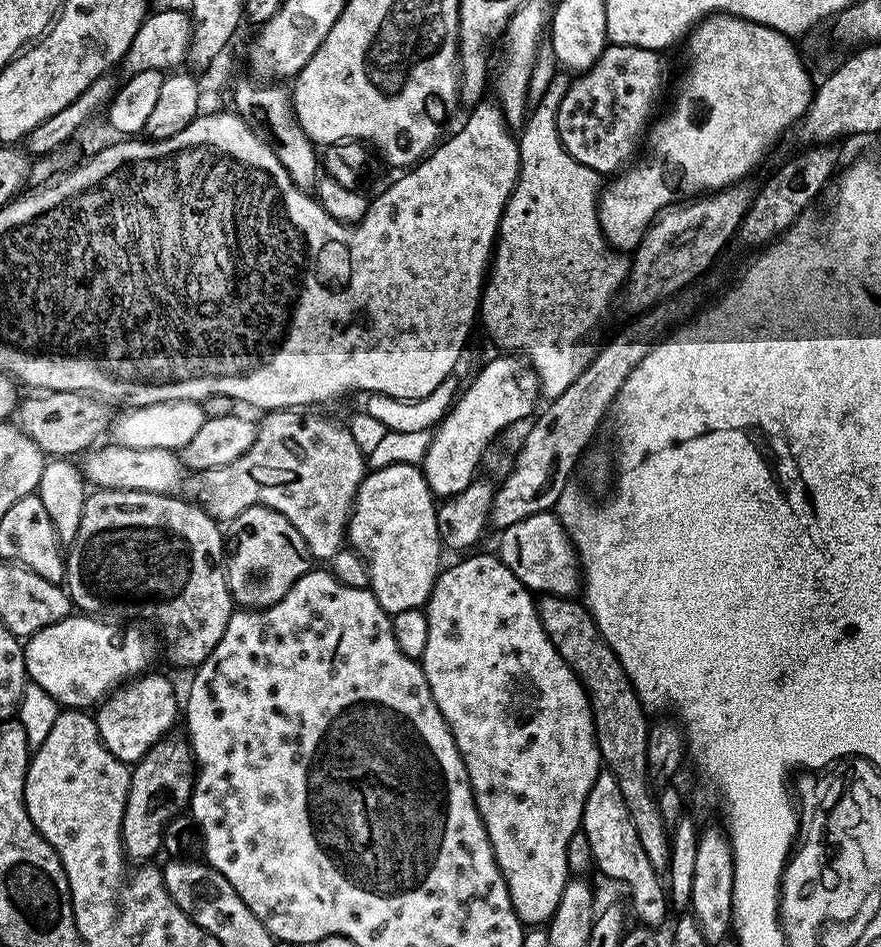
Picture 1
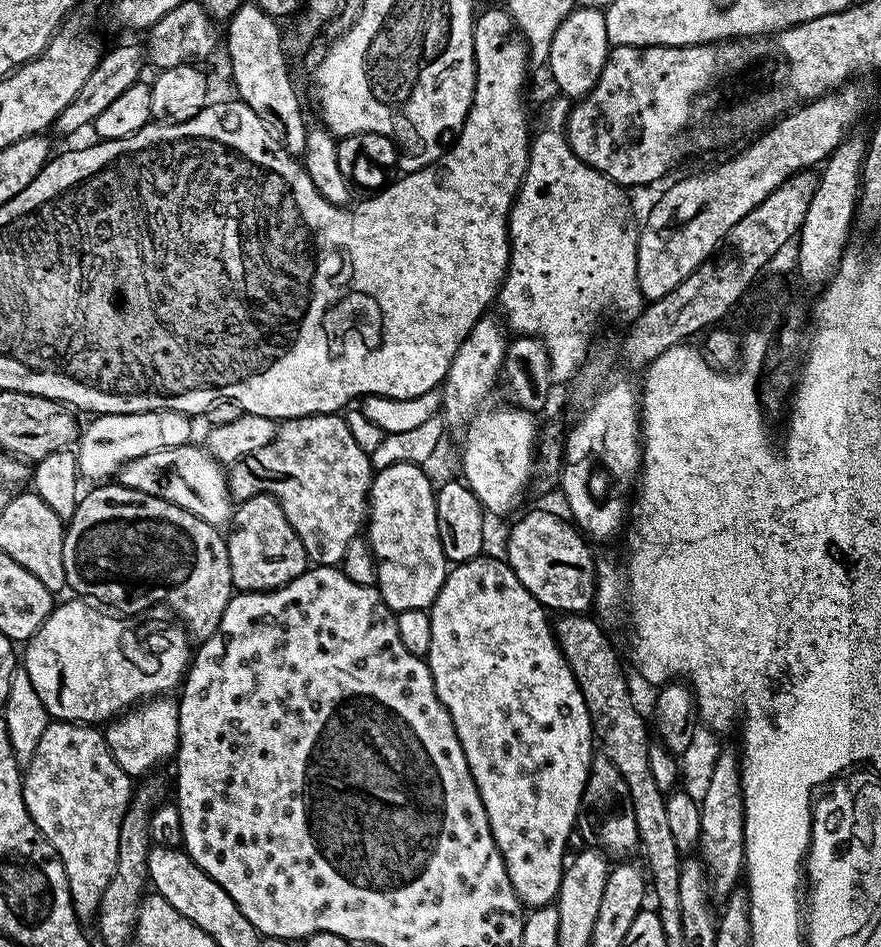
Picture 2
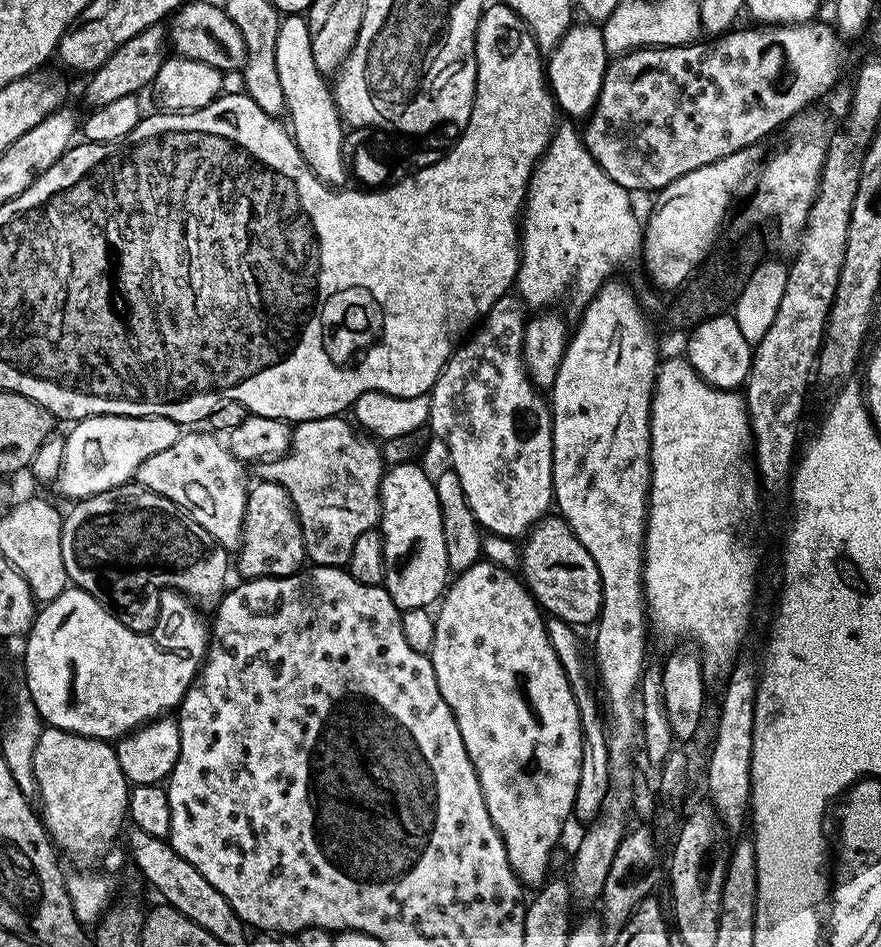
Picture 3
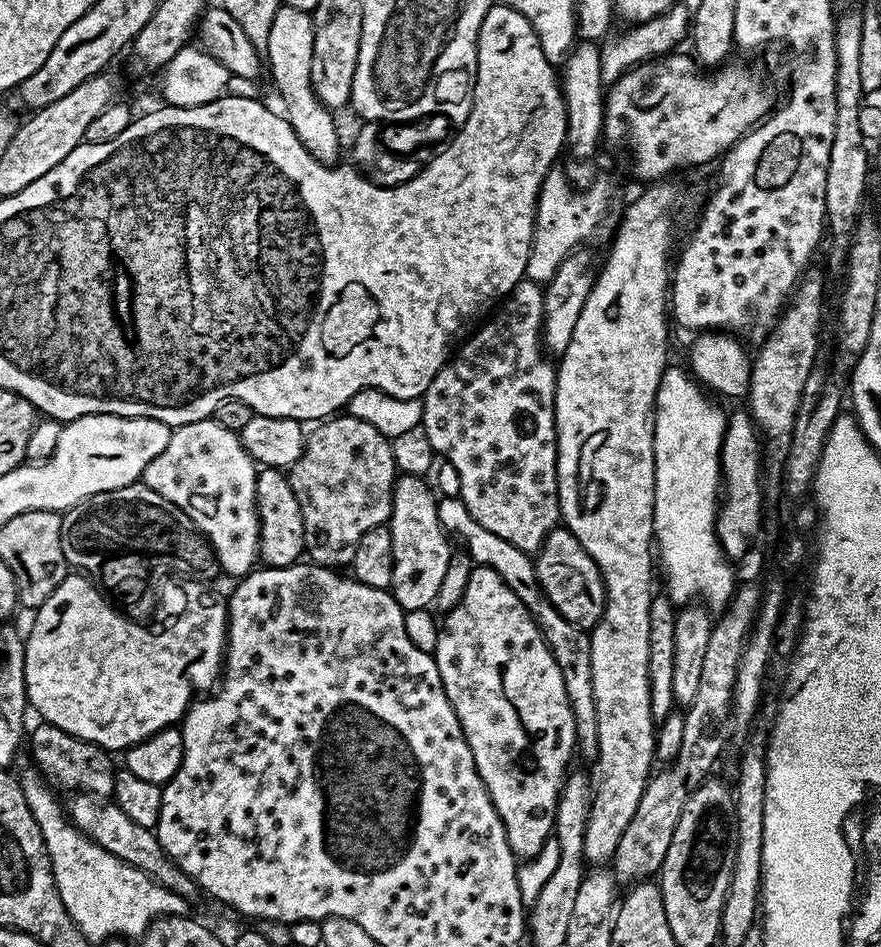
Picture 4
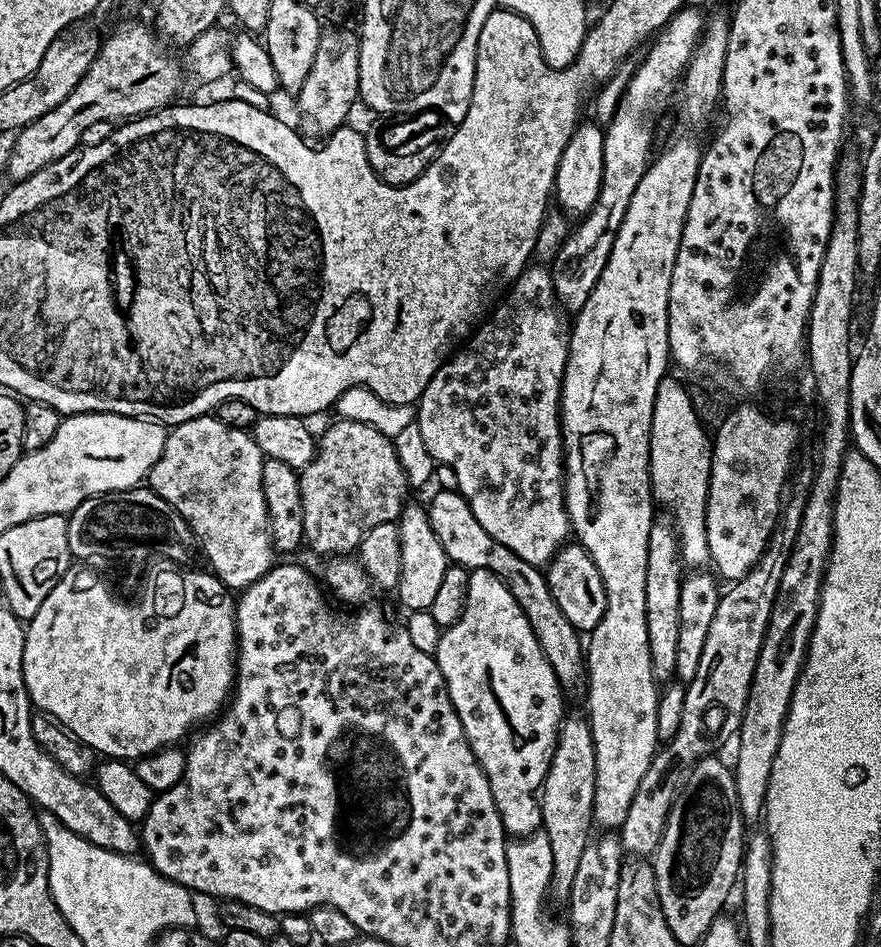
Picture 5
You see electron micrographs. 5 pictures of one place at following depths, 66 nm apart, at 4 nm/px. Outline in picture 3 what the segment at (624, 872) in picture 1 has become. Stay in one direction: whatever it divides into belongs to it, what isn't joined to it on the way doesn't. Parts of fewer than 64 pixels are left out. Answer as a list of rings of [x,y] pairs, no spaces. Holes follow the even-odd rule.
[[[555,618],[547,621],[550,646],[554,646],[554,654],[570,682],[570,690],[574,694],[574,702],[578,706],[578,718],[582,730],[582,766],[578,770],[578,794],[574,809],[575,819],[580,819],[582,825],[588,826],[600,817],[604,803],[608,801],[608,792],[612,788],[610,774],[610,752],[608,750],[608,734],[606,720],[602,715],[602,704],[592,693],[592,684],[588,681],[588,660],[584,657],[584,648],[580,645],[580,636],[573,625]]]

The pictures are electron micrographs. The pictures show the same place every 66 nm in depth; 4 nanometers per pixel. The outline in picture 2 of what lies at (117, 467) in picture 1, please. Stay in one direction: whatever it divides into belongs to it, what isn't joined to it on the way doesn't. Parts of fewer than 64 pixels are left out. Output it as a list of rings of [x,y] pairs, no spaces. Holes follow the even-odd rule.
[[[189,442],[182,446],[170,446],[162,450],[154,450],[150,454],[142,454],[142,458],[134,458],[120,467],[118,483],[130,490],[142,490],[147,496],[157,496],[171,504],[182,506],[190,510],[198,518],[217,526],[224,526],[232,519],[234,501],[232,491],[228,488],[228,478],[225,465],[215,460],[208,452],[207,447],[196,445],[196,442]]]

